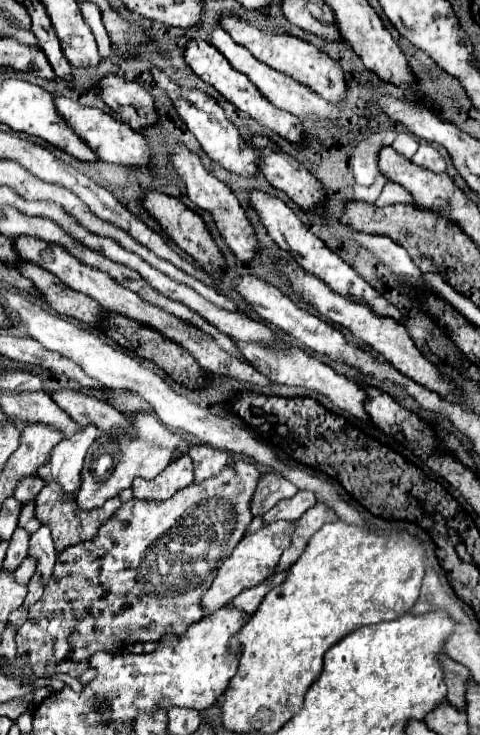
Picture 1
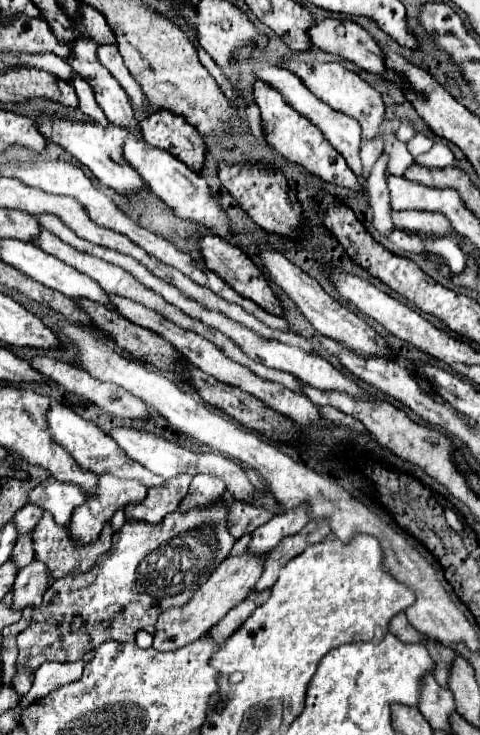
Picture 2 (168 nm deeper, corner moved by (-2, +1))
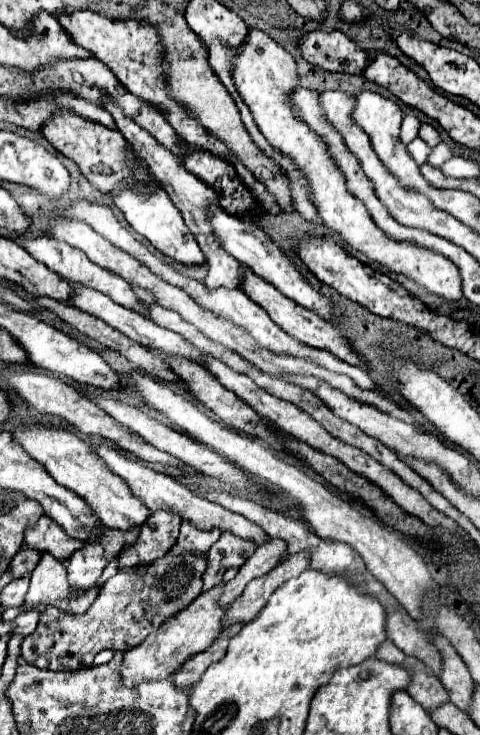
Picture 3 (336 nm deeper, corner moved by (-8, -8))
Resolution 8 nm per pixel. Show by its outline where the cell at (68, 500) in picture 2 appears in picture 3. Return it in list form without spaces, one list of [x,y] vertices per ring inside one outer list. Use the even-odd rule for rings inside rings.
[[[42,515],[34,527],[26,531],[24,545],[38,553],[50,553],[58,561],[66,561],[74,551],[82,547],[82,541],[72,541],[50,517]]]

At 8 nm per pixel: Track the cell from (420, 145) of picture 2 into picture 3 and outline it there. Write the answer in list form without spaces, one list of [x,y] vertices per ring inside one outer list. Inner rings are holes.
[[[440,143],[440,145],[436,145],[434,149],[432,149],[432,153],[430,153],[430,157],[428,157],[428,163],[430,165],[434,165],[434,167],[440,167],[444,161],[448,161],[452,157],[452,151],[450,151],[450,147],[446,145],[446,143]]]

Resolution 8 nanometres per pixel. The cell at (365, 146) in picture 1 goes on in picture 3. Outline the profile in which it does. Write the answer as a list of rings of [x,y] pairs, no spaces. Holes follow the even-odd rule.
[[[416,137],[410,142],[407,145],[407,149],[418,166],[426,163],[426,159],[428,159],[428,155],[430,155],[430,151],[432,151],[428,145],[424,145],[424,141],[422,141],[420,137]]]

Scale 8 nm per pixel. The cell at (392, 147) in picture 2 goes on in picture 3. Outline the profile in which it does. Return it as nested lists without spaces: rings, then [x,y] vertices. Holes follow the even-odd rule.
[[[406,115],[401,125],[400,141],[405,146],[408,145],[418,136],[418,129],[420,129],[420,119],[412,117],[412,115]]]

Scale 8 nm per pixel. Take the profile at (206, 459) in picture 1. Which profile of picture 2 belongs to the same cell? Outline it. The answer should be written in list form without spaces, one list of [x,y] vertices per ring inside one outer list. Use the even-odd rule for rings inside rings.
[[[196,474],[194,480],[192,480],[192,484],[190,484],[190,490],[188,490],[184,502],[180,504],[180,508],[188,510],[188,508],[194,508],[194,506],[208,504],[214,498],[222,496],[224,492],[226,492],[224,480],[214,478],[210,474]]]

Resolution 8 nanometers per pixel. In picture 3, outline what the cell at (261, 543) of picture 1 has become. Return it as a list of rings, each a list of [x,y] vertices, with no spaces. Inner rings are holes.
[[[222,581],[218,587],[210,589],[208,593],[198,595],[196,601],[192,601],[192,605],[176,613],[176,617],[164,621],[164,625],[160,625],[156,633],[150,633],[146,641],[142,641],[142,645],[136,645],[136,649],[124,653],[120,667],[122,683],[126,687],[136,687],[140,681],[160,681],[178,671],[184,665],[184,661],[188,661],[192,655],[208,649],[208,645],[212,645],[212,641],[222,631],[222,617],[226,613],[226,607],[220,607],[218,599],[224,585],[226,583]]]

